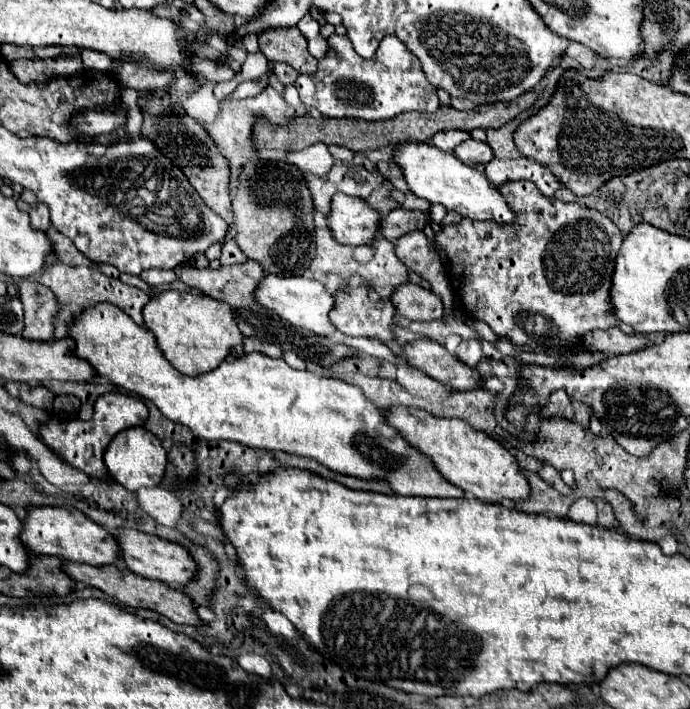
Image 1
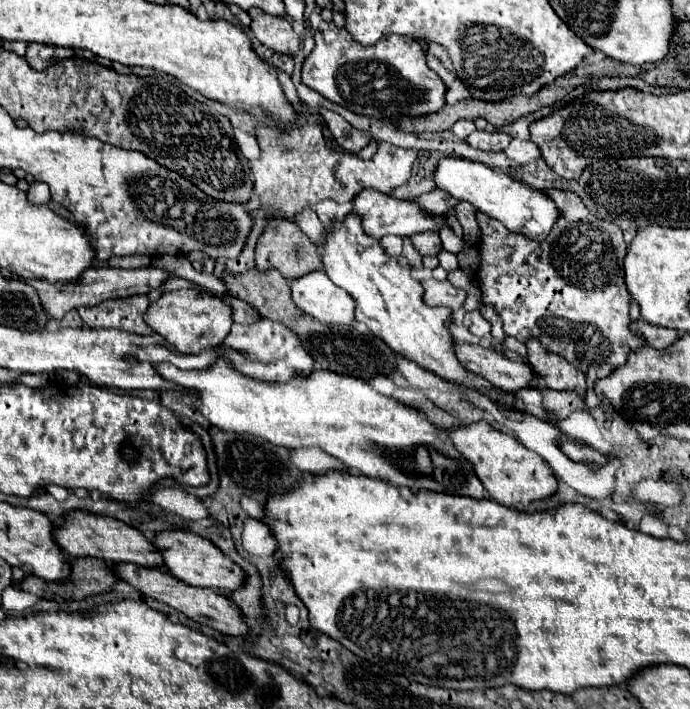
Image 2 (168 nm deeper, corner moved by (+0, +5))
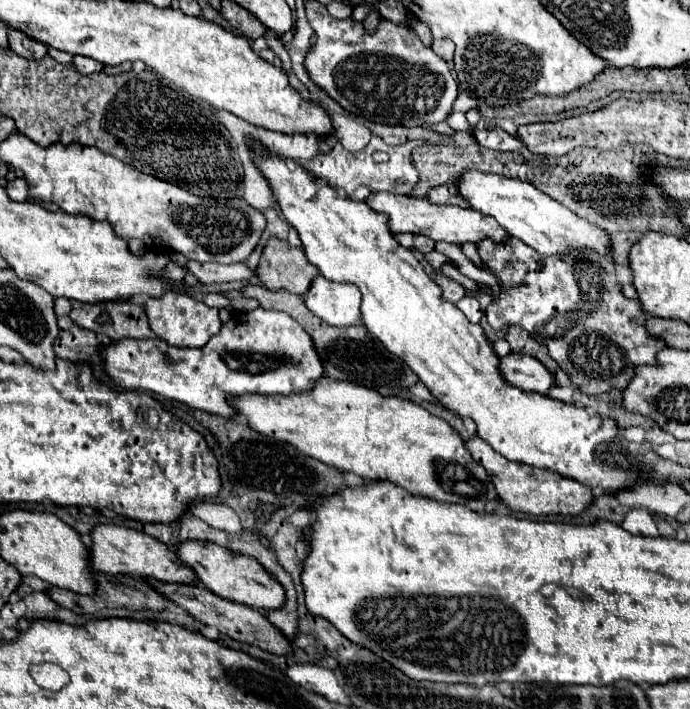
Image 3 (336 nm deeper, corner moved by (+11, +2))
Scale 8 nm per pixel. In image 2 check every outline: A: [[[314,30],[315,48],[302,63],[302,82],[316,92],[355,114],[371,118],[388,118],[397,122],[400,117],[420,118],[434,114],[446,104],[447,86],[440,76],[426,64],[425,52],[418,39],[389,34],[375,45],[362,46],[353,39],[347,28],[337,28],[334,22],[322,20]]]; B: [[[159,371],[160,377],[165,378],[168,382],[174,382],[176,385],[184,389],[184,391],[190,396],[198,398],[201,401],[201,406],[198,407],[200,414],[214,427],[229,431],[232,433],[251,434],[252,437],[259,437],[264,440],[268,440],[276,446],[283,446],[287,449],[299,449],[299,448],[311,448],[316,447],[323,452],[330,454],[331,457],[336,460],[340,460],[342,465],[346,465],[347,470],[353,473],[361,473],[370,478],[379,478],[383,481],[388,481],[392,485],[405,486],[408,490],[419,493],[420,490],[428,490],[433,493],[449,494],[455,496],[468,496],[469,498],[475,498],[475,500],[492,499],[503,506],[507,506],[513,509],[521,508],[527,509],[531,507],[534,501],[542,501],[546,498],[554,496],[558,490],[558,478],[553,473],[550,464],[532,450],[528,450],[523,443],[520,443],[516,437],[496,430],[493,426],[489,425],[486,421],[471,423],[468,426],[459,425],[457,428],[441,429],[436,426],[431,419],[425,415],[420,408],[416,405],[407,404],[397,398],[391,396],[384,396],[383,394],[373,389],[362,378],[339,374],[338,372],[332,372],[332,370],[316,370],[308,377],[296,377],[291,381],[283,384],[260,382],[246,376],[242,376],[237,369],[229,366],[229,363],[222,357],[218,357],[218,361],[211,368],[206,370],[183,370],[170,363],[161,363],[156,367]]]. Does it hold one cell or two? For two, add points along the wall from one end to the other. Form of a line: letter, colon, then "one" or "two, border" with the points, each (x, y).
A: one
B: two, border (448, 429), (448, 436), (454, 447), (472, 465), (474, 473), (482, 483), (488, 498)

